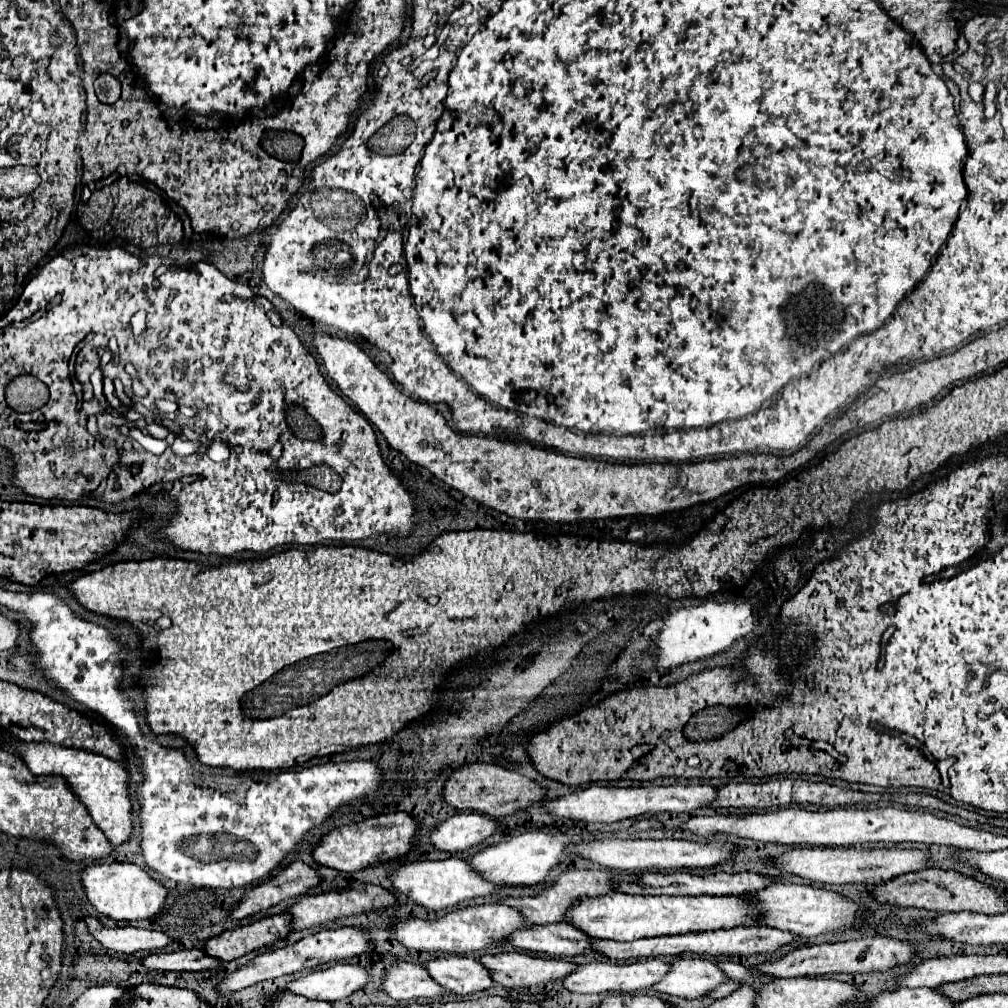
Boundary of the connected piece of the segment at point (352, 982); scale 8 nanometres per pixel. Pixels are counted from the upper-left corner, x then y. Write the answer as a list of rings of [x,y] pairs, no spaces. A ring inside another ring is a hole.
[[[335,964],[331,968],[297,978],[289,984],[289,990],[311,1000],[335,1002],[365,988],[369,982],[371,972],[361,964]]]

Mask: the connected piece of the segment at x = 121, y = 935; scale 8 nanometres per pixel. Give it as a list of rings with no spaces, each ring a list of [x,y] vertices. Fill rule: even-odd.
[[[93,916],[87,918],[85,922],[87,922],[89,932],[105,948],[115,950],[115,952],[123,952],[123,954],[133,954],[133,952],[139,952],[139,950],[163,950],[165,946],[175,942],[165,932],[157,932],[157,930],[149,932],[149,930],[143,930],[143,928],[135,928],[131,924],[107,928]]]

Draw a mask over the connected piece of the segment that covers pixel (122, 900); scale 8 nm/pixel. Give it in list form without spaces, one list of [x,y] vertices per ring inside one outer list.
[[[93,864],[85,868],[81,882],[85,886],[89,902],[103,914],[113,920],[151,920],[157,916],[163,908],[165,898],[169,896],[169,888],[163,886],[159,880],[149,876],[141,866],[137,864]]]

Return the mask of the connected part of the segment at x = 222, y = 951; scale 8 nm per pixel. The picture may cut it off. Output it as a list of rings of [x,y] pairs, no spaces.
[[[283,912],[279,916],[263,918],[243,928],[227,930],[221,936],[207,940],[203,952],[213,958],[229,962],[247,956],[255,950],[261,950],[265,946],[271,946],[279,940],[285,940],[289,934],[291,934],[291,916]]]

